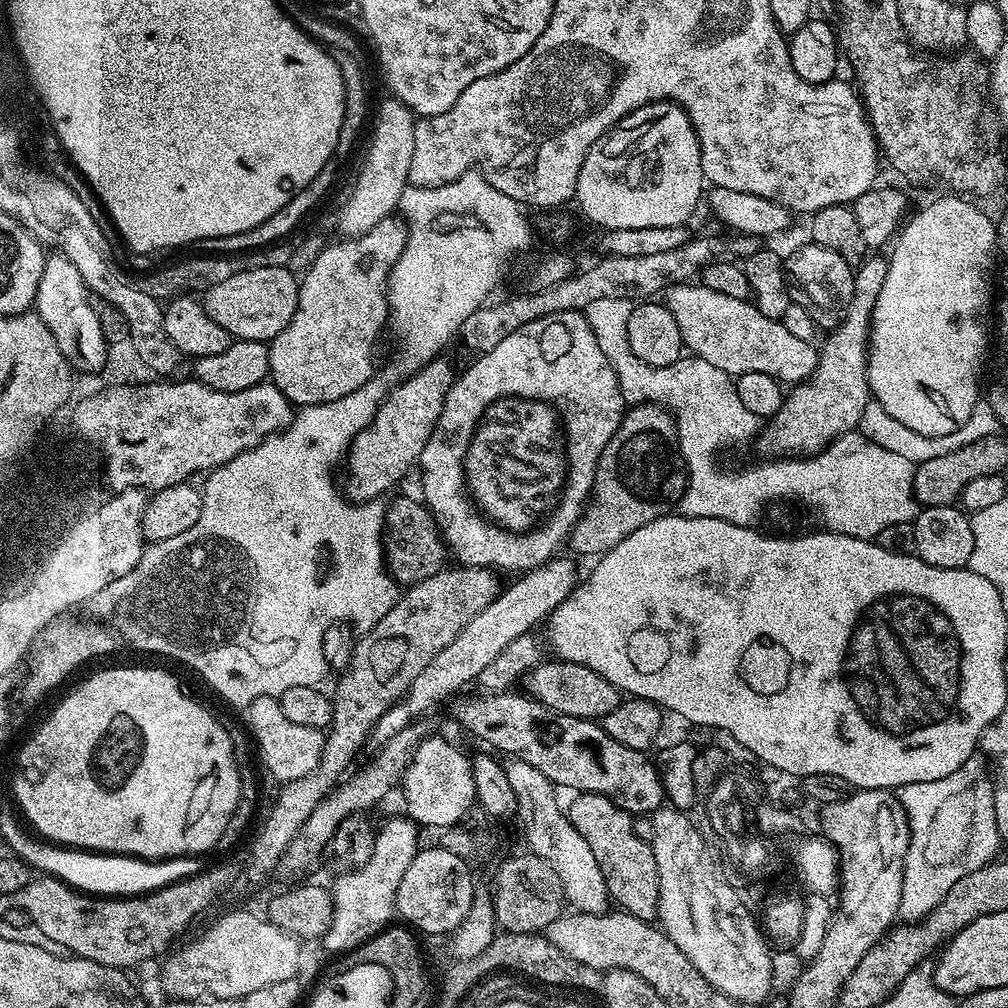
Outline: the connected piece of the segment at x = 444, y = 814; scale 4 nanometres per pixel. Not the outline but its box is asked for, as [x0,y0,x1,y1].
[402,735,476,830]

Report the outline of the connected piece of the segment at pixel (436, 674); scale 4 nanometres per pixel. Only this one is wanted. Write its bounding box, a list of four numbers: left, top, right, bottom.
[370,554,578,745]

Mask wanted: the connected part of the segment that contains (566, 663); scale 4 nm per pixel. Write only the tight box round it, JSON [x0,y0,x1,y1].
[526,658,622,721]

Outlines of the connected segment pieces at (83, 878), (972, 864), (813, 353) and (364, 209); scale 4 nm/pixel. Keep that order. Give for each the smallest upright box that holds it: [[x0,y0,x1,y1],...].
[[6,824,198,898],[898,754,1002,922],[666,282,820,386],[338,99,416,236]]

